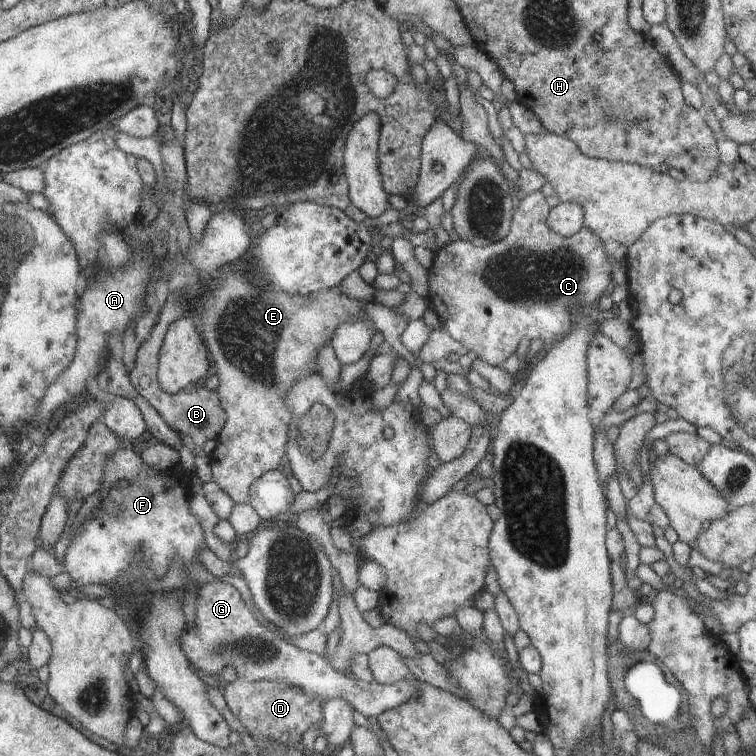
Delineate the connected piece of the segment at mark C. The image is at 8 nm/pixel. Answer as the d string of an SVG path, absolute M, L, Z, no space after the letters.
M541 190L519 196L506 238L483 248L461 240L452 242L439 248L427 270L430 306L440 316L445 332L469 354L491 366L502 366L516 353L523 338L544 341L547 347L555 344L572 332L572 314L588 317L594 301L611 291L613 266L606 252L610 246L585 227L572 236L552 232L546 224L550 210Z

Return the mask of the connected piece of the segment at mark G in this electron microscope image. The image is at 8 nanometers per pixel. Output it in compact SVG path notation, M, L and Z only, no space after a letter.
M222 580L200 586L197 594L194 628L185 626L179 636L179 643L189 664L204 674L218 678L220 682L222 670L227 665L233 665L238 678L246 678L250 682L284 680L290 686L298 686L304 694L324 702L332 698L342 698L352 709L368 719L412 698L418 698L420 694L418 688L423 682L413 675L395 684L384 685L376 682L366 684L351 675L345 677L336 672L323 657L290 645L276 631L260 626L258 619L246 607L240 592Z

